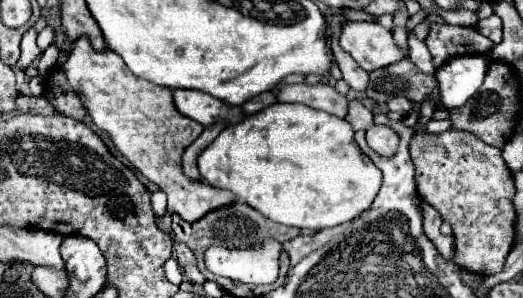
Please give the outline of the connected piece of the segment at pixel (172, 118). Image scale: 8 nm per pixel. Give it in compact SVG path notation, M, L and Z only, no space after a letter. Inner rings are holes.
M78 38L78 42L74 42L62 72L70 86L78 92L94 124L110 134L116 148L130 160L132 166L166 192L170 212L178 214L186 222L198 222L208 212L236 202L230 192L218 190L206 180L192 180L184 176L182 154L202 134L204 126L176 110L170 88L160 88L150 80L134 76L118 54L112 50L96 52L86 38Z

